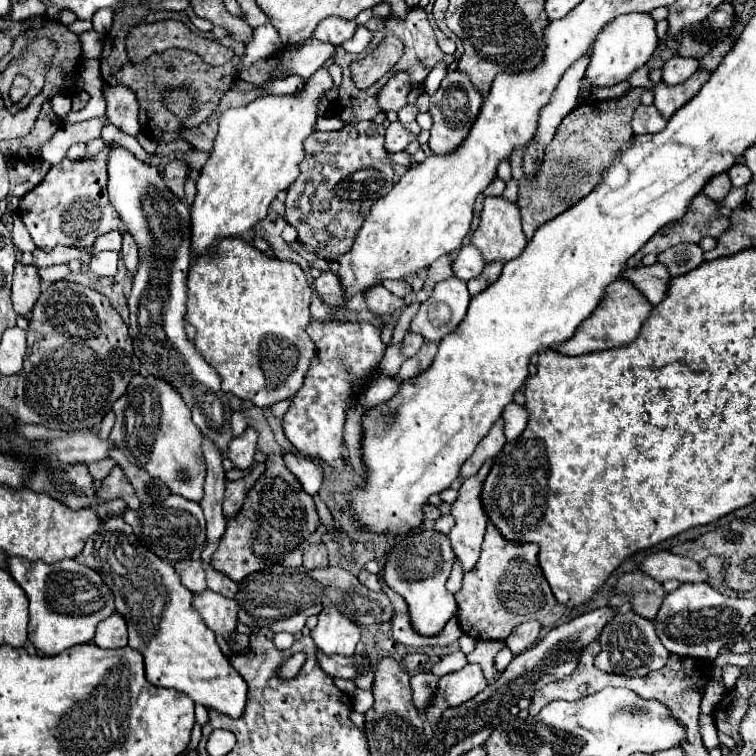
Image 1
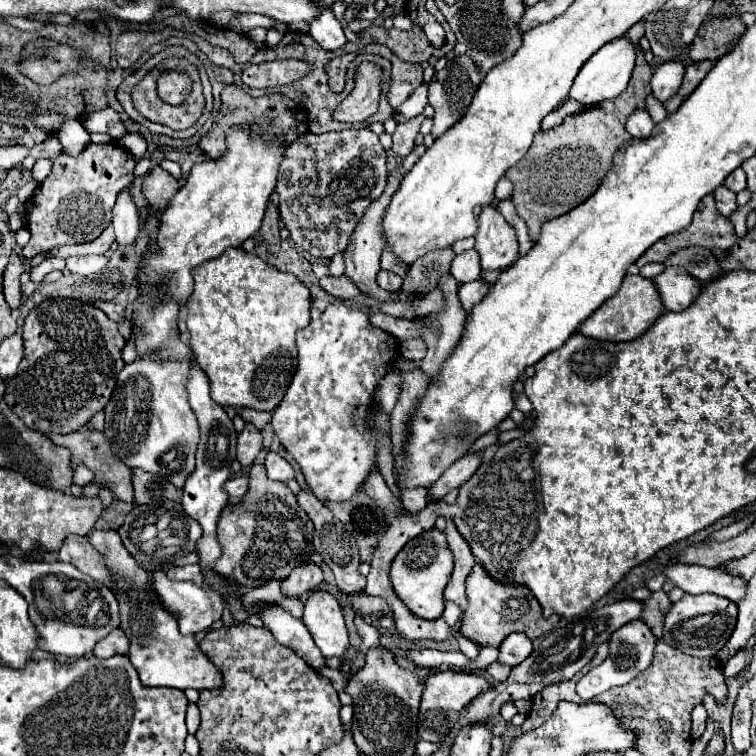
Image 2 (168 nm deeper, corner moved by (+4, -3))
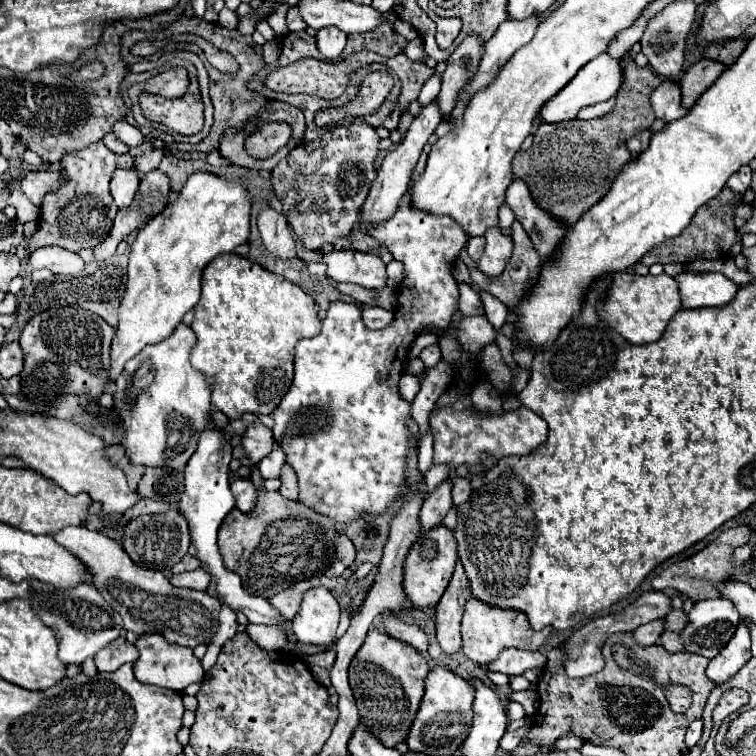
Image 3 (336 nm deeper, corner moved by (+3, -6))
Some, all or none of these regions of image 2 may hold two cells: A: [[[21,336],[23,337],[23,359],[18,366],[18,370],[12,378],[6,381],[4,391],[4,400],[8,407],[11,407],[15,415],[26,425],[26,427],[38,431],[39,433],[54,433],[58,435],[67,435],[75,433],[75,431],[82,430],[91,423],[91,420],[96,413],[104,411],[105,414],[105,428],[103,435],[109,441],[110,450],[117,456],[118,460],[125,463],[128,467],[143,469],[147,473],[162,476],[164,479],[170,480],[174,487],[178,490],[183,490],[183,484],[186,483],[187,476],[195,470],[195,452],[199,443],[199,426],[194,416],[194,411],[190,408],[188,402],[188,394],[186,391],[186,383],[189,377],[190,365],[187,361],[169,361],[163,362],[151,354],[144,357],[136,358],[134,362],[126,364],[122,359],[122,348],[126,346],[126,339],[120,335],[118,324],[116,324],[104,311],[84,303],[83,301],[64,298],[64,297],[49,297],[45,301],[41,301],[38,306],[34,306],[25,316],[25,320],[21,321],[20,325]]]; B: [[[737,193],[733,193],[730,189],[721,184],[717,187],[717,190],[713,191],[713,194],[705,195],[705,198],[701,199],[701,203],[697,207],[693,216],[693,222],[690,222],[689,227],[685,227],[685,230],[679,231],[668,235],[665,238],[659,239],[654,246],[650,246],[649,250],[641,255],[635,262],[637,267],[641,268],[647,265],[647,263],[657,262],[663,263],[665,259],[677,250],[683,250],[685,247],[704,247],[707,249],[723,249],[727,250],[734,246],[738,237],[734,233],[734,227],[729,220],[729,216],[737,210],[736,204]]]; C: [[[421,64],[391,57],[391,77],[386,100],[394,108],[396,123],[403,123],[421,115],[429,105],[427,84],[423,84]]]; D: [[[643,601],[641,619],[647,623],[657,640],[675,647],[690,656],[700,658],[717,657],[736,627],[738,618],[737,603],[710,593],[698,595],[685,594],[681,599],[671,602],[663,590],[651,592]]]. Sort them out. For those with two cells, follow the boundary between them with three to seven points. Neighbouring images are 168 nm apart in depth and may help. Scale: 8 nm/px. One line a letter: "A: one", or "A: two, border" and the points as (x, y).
A: two, border (126, 364), (119, 371), (115, 387), (103, 410)
B: two, border (713, 194), (716, 208), (728, 217)
C: two, border (422, 84), (407, 97), (395, 110)
D: two, border (671, 602), (663, 616), (661, 639)

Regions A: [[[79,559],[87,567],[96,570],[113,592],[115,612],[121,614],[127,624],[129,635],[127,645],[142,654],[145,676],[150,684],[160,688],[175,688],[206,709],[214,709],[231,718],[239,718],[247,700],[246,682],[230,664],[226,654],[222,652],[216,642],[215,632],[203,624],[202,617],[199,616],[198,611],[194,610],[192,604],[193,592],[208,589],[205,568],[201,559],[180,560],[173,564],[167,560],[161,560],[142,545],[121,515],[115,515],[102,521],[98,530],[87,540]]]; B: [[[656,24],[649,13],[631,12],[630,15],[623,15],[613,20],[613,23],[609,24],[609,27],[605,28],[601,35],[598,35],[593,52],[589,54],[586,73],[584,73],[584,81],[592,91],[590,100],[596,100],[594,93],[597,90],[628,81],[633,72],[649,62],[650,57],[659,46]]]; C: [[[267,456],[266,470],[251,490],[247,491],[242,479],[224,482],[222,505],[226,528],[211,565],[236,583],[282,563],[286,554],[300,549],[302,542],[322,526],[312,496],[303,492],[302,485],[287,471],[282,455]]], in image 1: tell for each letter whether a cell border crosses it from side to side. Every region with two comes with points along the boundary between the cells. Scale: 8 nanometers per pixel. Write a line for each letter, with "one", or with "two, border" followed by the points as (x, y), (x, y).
A: two, border (172, 564), (173, 569), (179, 575), (180, 581), (192, 593)
B: one
C: two, border (247, 491), (243, 503), (235, 515), (225, 517)

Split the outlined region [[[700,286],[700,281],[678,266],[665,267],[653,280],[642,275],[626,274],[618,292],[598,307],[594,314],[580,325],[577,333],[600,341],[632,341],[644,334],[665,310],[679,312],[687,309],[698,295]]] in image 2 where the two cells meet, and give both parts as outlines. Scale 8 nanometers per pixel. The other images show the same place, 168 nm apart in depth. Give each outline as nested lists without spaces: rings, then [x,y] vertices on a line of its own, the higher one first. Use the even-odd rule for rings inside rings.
[[[678,266],[665,267],[653,278],[664,310],[679,312],[687,309],[698,295],[701,282]]]
[[[626,274],[618,292],[598,307],[594,314],[580,325],[577,333],[600,341],[632,341],[644,334],[664,312],[654,280],[646,279],[642,275]]]

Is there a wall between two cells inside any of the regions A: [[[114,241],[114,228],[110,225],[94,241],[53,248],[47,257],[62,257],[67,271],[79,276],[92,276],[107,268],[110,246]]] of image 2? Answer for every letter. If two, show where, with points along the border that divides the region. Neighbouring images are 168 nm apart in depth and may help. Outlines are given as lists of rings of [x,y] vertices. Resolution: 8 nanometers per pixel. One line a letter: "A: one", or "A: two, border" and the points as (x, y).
A: two, border (108, 255), (72, 255), (65, 260)

